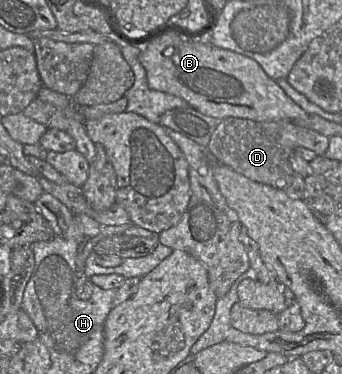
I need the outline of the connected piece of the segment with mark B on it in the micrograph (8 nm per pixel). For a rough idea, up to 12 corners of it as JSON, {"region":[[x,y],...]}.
{"region":[[179,33],[141,48],[150,89],[219,119],[309,115],[255,60]]}

